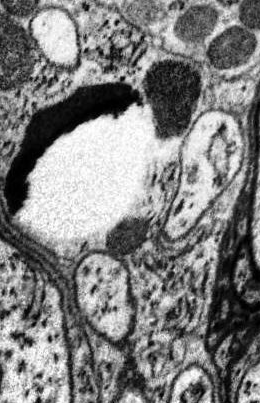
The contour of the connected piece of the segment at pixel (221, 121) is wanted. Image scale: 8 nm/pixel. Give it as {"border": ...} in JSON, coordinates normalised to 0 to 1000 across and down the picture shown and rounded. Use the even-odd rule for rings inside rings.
{"border":[[[796,273],[781,278],[750,313],[735,318],[727,337],[712,342],[704,372],[696,372],[696,412],[704,412],[704,432],[696,432],[696,457],[681,471],[681,486],[665,496],[658,526],[642,536],[642,551],[627,561],[635,581],[673,596],[712,586],[773,541],[773,531],[812,511],[812,501],[865,471],[865,462],[896,447],[896,437],[912,432],[919,412],[927,412],[927,392],[935,392],[935,333],[927,333],[927,313],[904,283],[865,278],[865,273]],[[873,362],[858,392],[842,392],[842,372]]]}

